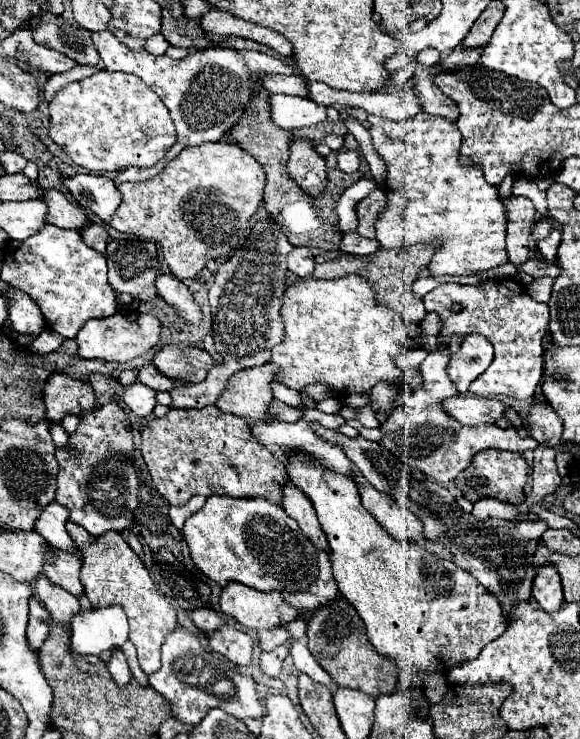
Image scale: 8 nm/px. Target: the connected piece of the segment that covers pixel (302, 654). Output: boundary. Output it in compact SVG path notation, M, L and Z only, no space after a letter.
M294 641L292 643L292 649L290 649L290 655L294 659L294 665L298 667L300 673L306 673L308 677L312 677L316 683L322 683L322 685L328 685L330 689L334 689L334 679L328 677L328 673L318 665L318 661L312 657L312 653L308 651L306 643L304 641Z

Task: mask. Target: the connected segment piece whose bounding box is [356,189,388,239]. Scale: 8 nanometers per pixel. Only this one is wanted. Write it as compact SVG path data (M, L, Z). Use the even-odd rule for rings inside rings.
M374 189L364 201L358 203L358 207L356 207L356 213L358 213L358 219L360 219L358 233L362 237L374 239L374 223L380 217L380 213L384 213L386 201L388 201L386 193L380 191L380 189Z

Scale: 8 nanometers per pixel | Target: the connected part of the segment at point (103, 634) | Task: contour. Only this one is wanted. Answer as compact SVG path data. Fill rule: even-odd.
M118 605L110 607L96 607L96 609L82 609L78 615L72 618L72 622L77 622L72 627L72 641L70 641L70 651L74 655L98 655L104 649L112 647L122 647L128 641L128 621L126 613Z

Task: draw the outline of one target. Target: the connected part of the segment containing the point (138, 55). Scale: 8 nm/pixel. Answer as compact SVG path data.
M102 31L96 37L98 53L108 71L124 71L140 77L168 107L170 117L178 131L178 141L172 149L160 159L160 163L144 169L144 167L128 167L118 173L114 179L116 185L124 181L146 181L152 175L160 173L178 153L192 145L202 145L206 141L220 141L220 137L230 131L242 117L248 107L248 101L254 99L256 85L262 85L264 75L292 75L292 67L272 55L258 51L236 51L222 47L208 47L190 53L186 59L174 61L166 55L154 57L144 49L132 51L124 47L110 31Z

